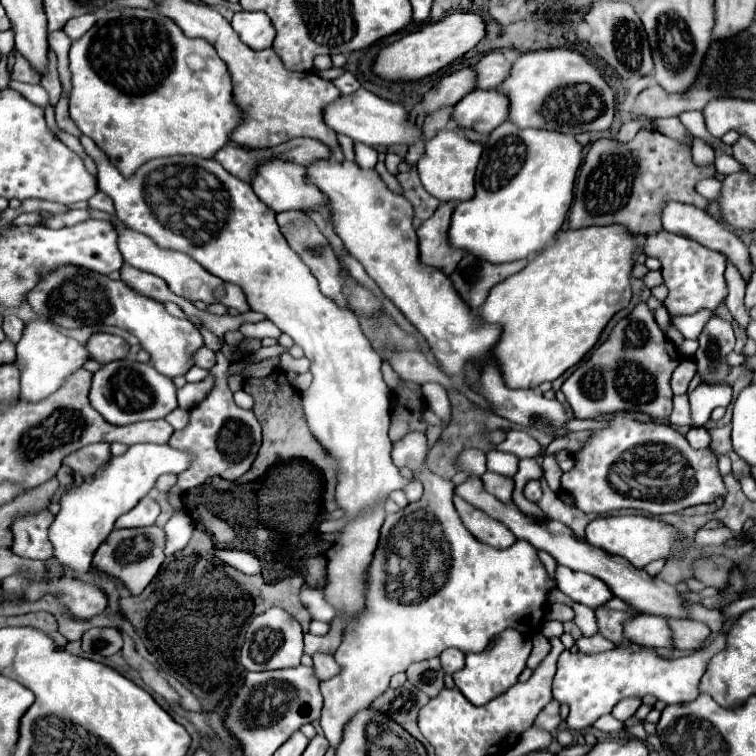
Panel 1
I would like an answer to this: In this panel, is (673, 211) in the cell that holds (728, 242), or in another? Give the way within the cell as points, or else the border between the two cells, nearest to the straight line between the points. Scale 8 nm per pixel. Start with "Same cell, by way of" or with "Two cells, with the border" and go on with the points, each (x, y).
Same cell, by way of (709, 234), (679, 223)

